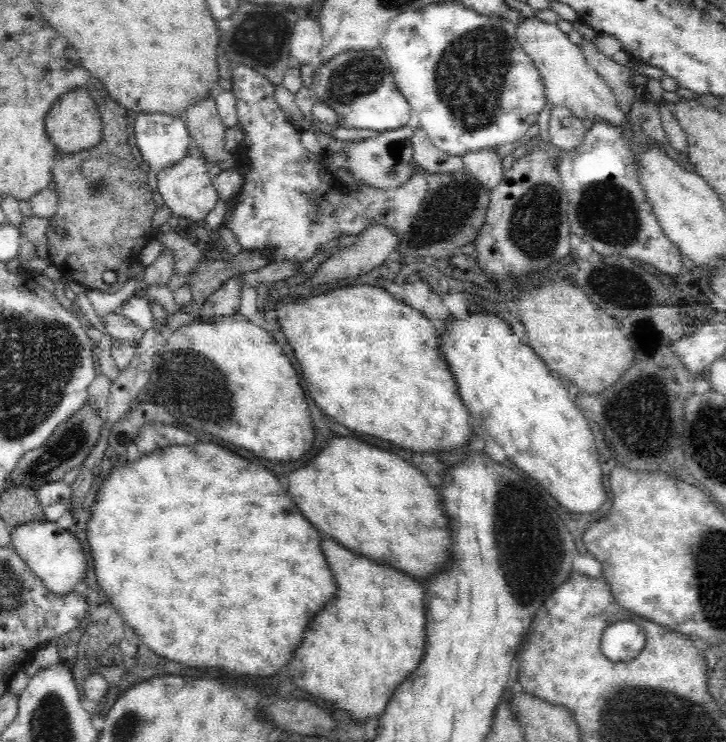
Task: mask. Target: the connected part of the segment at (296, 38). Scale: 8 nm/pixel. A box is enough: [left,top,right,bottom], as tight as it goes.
[289,18,323,65]

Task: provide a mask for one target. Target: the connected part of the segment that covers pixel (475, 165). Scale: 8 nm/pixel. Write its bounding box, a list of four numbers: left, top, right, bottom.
[460,147,503,192]

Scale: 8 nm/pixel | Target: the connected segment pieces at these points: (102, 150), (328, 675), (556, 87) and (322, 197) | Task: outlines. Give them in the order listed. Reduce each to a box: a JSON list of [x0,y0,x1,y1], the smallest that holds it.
[[48,77,160,294],[288,535,425,726],[515,16,626,126],[224,65,428,263]]

